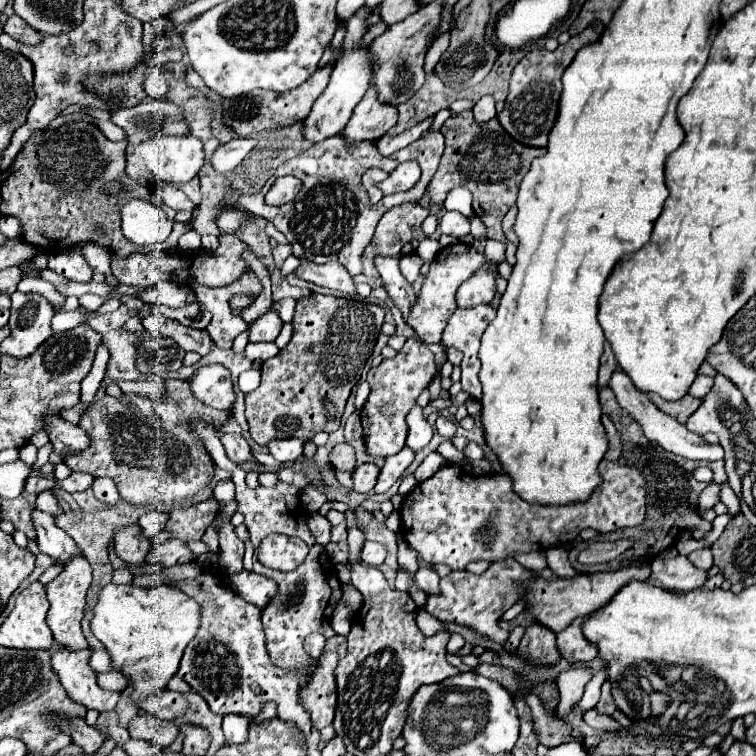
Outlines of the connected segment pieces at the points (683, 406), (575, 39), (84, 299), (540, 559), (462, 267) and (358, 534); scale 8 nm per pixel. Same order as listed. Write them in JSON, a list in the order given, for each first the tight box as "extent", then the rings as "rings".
[{"extent":[650,394,702,424],"rings":[[[650,394],[650,398],[652,398],[652,402],[662,410],[662,412],[666,412],[666,414],[670,414],[670,416],[674,416],[676,420],[680,420],[682,424],[686,424],[686,420],[698,410],[698,406],[702,404],[702,400],[700,398],[694,398],[694,396],[684,396],[684,400],[676,400],[676,402],[666,402],[666,400],[662,400],[660,396],[656,396],[656,394]]]},{"extent":[496,24,604,148],"rings":[[[592,24],[592,28],[584,30],[578,36],[572,36],[566,44],[558,46],[554,52],[548,52],[544,48],[530,50],[514,68],[512,80],[510,80],[510,90],[506,98],[504,110],[496,116],[502,128],[520,144],[532,146],[532,148],[546,148],[548,144],[548,134],[556,122],[558,116],[558,102],[562,94],[562,74],[574,60],[576,52],[600,38],[604,32],[602,24]]]},{"extent":[78,294,106,312],"rings":[[[84,294],[84,296],[80,296],[78,300],[80,300],[80,306],[84,306],[84,308],[90,310],[90,312],[98,310],[98,308],[106,302],[106,298],[100,298],[100,296],[94,296],[94,294]]]},{"extent":[513,552,548,572],"rings":[[[542,552],[516,553],[513,558],[522,564],[524,568],[534,570],[534,572],[542,572],[548,566],[546,564],[546,556]]]},{"extent":[406,242,484,344],"rings":[[[464,242],[446,246],[436,254],[434,262],[430,264],[428,274],[424,276],[420,296],[416,298],[416,304],[412,306],[408,320],[406,320],[406,324],[410,328],[414,328],[414,332],[418,334],[418,338],[422,342],[438,344],[442,340],[442,332],[446,328],[446,322],[454,314],[454,310],[458,308],[456,298],[454,298],[456,290],[464,280],[468,280],[468,276],[472,276],[472,272],[476,272],[476,268],[480,268],[480,264],[484,264],[484,254],[478,252],[472,244],[464,244]]]},{"extent":[348,524,364,554],"rings":[[[350,524],[348,526],[348,542],[350,542],[350,550],[352,554],[360,554],[360,548],[362,548],[362,542],[364,542],[364,532],[356,526],[356,524]]]}]

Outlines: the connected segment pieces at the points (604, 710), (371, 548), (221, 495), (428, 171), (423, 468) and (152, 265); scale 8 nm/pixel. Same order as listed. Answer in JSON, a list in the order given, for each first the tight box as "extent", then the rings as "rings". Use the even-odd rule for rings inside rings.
[{"extent":[596,682,616,716],"rings":[[[604,682],[604,686],[602,686],[602,698],[600,698],[600,702],[598,702],[596,710],[598,710],[600,714],[608,714],[608,716],[610,716],[610,714],[616,710],[616,706],[612,704],[612,696],[610,696],[610,684],[608,684],[608,682]]]},{"extent":[362,540,386,566],"rings":[[[366,540],[364,548],[362,548],[362,562],[370,564],[370,566],[380,566],[380,564],[384,564],[384,560],[386,560],[386,546]]]},{"extent":[214,480,234,506],"rings":[[[230,480],[218,482],[216,488],[214,488],[214,498],[216,498],[222,506],[226,506],[228,502],[232,502],[232,500],[234,500],[234,482],[230,482]]]},{"extent":[228,131,444,276],"rings":[[[440,131],[428,132],[414,144],[394,152],[390,158],[380,156],[380,152],[372,146],[372,142],[360,142],[348,146],[342,136],[332,136],[320,144],[310,146],[304,154],[284,162],[284,176],[296,176],[302,180],[302,190],[296,196],[296,200],[276,208],[276,206],[266,206],[264,196],[266,188],[258,194],[239,195],[231,192],[228,196],[231,204],[236,204],[240,208],[246,208],[248,212],[262,216],[270,220],[292,244],[294,256],[306,258],[314,264],[326,264],[326,262],[342,262],[342,266],[350,272],[350,276],[362,274],[362,254],[366,246],[370,244],[376,224],[382,218],[386,210],[390,210],[396,204],[408,202],[408,200],[420,200],[426,186],[430,184],[432,176],[436,174],[438,162],[444,150],[444,136]],[[406,160],[416,160],[422,168],[422,178],[412,188],[412,192],[404,194],[394,194],[394,196],[384,196],[378,204],[370,204],[366,190],[360,184],[362,174],[368,168],[382,168],[382,170],[394,170],[400,162]]]},{"extent":[414,452,446,482],"rings":[[[432,452],[432,454],[428,454],[426,460],[418,466],[418,470],[414,472],[414,476],[416,476],[418,482],[424,482],[424,480],[428,480],[430,476],[434,476],[444,464],[446,464],[446,460],[444,460],[438,452]]]},{"extent":[112,236,250,288],"rings":[[[220,236],[220,246],[216,250],[186,250],[186,252],[142,252],[128,256],[124,260],[116,258],[112,260],[112,274],[120,284],[128,284],[132,288],[148,288],[156,286],[158,282],[172,282],[180,286],[200,284],[206,288],[220,288],[228,286],[230,282],[236,282],[250,266],[244,262],[242,252],[248,248],[242,240],[236,236]]]}]

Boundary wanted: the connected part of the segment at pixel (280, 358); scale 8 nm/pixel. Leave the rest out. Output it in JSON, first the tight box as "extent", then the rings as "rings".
{"extent":[246,294,384,446],"rings":[[[312,294],[300,298],[294,314],[294,336],[286,348],[282,348],[274,358],[268,358],[262,364],[262,382],[260,386],[246,394],[246,420],[250,426],[250,436],[258,446],[266,446],[272,440],[280,438],[300,438],[312,440],[318,432],[336,432],[340,426],[340,416],[344,404],[350,396],[352,386],[358,380],[364,360],[370,356],[380,326],[384,322],[384,310],[376,304],[364,304],[350,298],[322,296]]]}

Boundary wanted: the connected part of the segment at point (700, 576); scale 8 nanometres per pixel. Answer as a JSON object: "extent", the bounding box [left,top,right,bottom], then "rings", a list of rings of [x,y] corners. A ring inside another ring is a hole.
{"extent":[650,556,708,592],"rings":[[[686,556],[676,558],[656,558],[652,562],[650,582],[670,590],[670,592],[688,592],[704,586],[708,580],[708,572],[696,568]]]}

